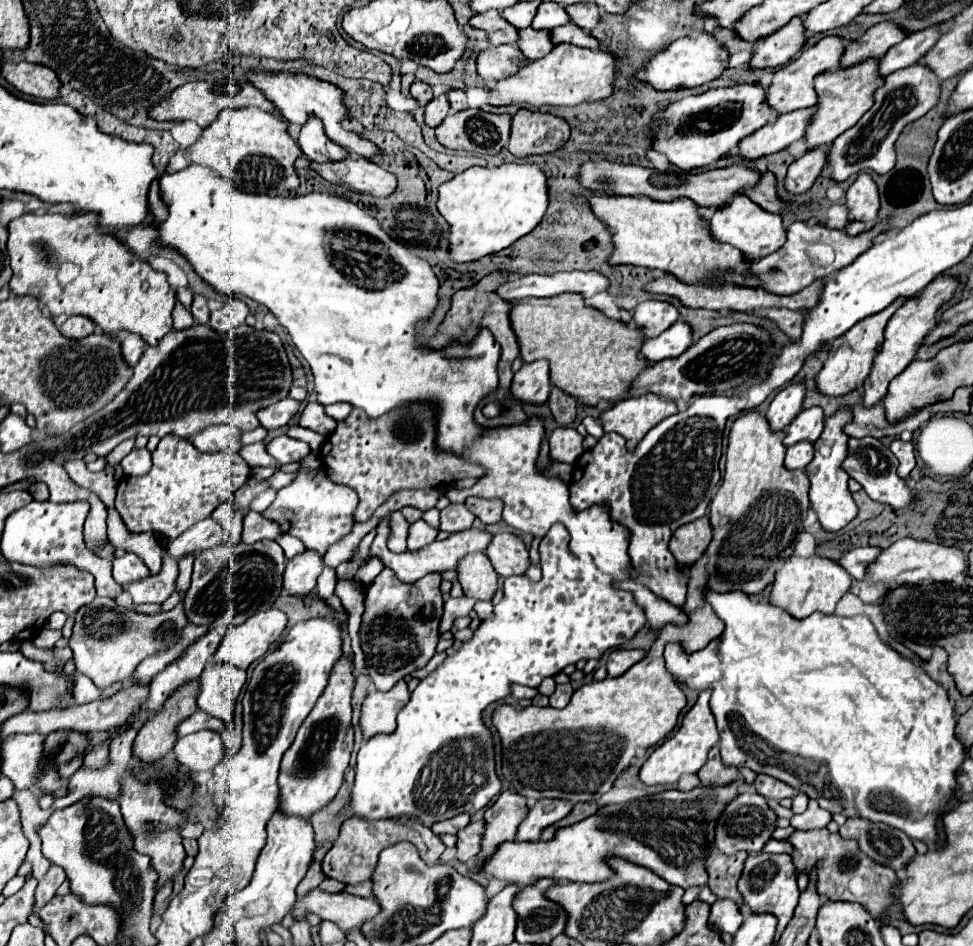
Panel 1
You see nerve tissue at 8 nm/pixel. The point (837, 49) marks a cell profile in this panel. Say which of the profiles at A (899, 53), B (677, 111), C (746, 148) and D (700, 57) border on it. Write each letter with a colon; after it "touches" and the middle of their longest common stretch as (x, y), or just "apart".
A: apart
B: touches (768, 104)
C: touches (796, 109)
D: apart

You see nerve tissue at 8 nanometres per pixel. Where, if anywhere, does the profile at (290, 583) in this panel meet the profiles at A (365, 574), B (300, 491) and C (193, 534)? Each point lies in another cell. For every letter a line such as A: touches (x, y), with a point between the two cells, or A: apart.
A: apart
B: touches (314, 550)
C: apart

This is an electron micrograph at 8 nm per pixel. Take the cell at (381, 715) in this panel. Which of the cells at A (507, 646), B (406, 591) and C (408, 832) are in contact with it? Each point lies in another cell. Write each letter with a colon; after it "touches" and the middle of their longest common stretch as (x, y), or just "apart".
A: touches (396, 721)
B: touches (389, 689)
C: apart

